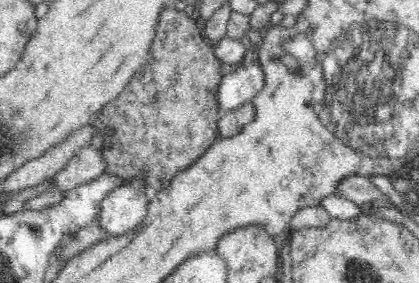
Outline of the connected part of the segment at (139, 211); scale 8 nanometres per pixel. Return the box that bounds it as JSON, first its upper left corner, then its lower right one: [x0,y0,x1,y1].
[100,164,153,236]

